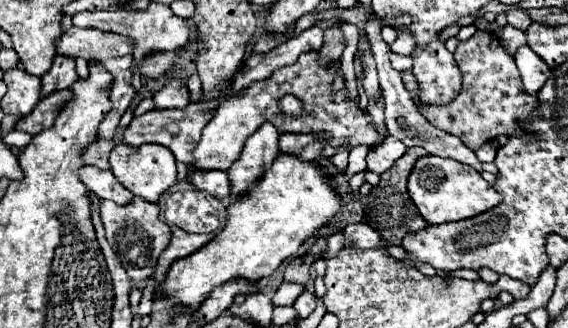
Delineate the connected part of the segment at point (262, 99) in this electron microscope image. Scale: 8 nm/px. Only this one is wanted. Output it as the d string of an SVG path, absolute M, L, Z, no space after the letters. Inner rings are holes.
M319 51L301 53L293 65L281 67L263 83L253 83L247 93L239 97L225 99L211 123L203 129L203 137L195 147L193 165L199 169L227 171L235 159L239 159L245 141L265 123L271 121L279 133L313 133L317 139L325 141L323 157L331 159L341 147L351 151L357 145L379 145L385 137L377 131L373 119L359 107L357 101L349 99L347 89L333 91L333 83L341 63L339 59L319 65ZM283 95L295 95L303 103L303 115L289 117L279 109L279 99Z

